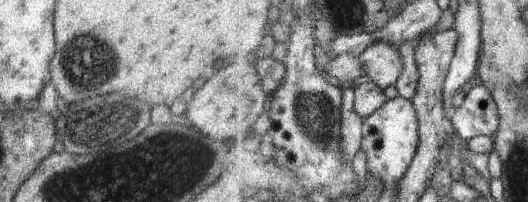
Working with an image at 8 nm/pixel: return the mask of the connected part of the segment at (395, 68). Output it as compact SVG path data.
M386 41L372 44L363 52L361 59L366 74L385 91L396 85L405 71L405 58L401 49Z

